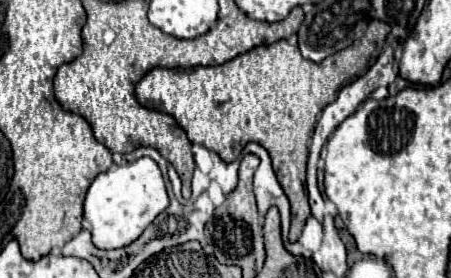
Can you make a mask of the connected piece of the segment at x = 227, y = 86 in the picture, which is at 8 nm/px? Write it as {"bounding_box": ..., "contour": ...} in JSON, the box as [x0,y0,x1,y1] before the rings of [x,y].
{"bounding_box":[137,38,379,242],"contour":[[[361,38],[343,52],[337,52],[335,56],[329,56],[327,60],[315,64],[311,60],[305,60],[297,46],[289,44],[287,40],[277,40],[273,44],[261,44],[241,56],[235,56],[233,60],[219,64],[219,66],[195,66],[195,68],[153,68],[149,70],[137,84],[137,100],[145,108],[153,108],[165,114],[171,114],[187,132],[189,140],[195,144],[203,144],[209,150],[217,152],[225,162],[233,162],[241,148],[247,142],[259,142],[271,156],[273,168],[277,174],[277,180],[281,188],[285,190],[289,202],[291,202],[291,232],[289,240],[295,242],[301,236],[301,230],[305,226],[309,210],[307,190],[305,190],[305,170],[307,170],[307,152],[309,152],[309,140],[311,130],[317,122],[317,116],[321,110],[333,102],[343,86],[347,86],[353,76],[359,78],[379,56],[379,46],[371,42],[369,38]]]}

